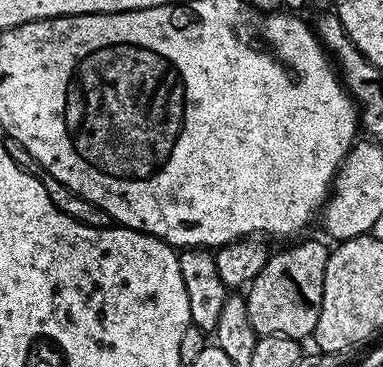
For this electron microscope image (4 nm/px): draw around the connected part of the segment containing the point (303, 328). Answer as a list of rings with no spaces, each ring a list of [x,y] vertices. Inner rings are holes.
[[[296,241],[294,244],[291,244],[291,245],[296,244],[296,246],[291,246],[288,248],[288,250],[279,250],[276,252],[276,254],[274,251],[274,253],[272,253],[270,257],[268,257],[267,263],[265,264],[265,268],[261,268],[261,272],[257,272],[257,276],[255,277],[255,279],[251,281],[251,285],[246,287],[245,297],[247,300],[247,307],[249,308],[249,324],[253,327],[253,329],[255,329],[256,335],[262,336],[264,334],[280,334],[281,336],[289,336],[290,338],[306,340],[306,338],[310,339],[312,335],[314,335],[315,333],[315,329],[317,328],[317,320],[321,316],[321,300],[323,299],[323,285],[325,284],[325,264],[327,263],[327,255],[329,253],[329,246],[326,246],[326,244],[323,242],[299,242],[299,243],[298,242],[299,241]]]

